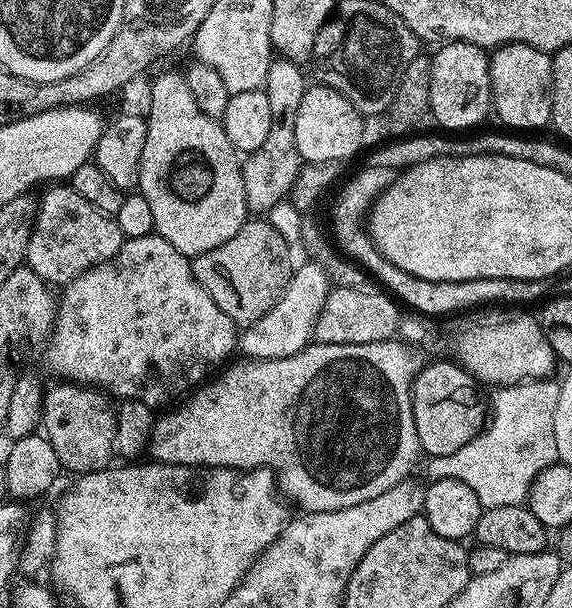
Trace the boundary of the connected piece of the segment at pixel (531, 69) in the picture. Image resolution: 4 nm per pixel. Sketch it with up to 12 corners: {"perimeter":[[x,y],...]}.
{"perimeter":[[493,48],[490,102],[503,128],[534,133],[552,113],[551,56]]}

